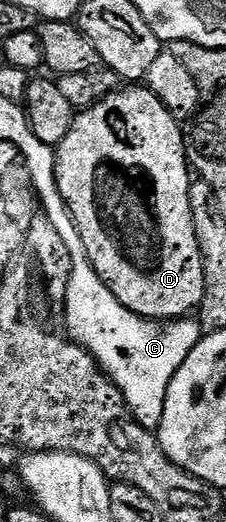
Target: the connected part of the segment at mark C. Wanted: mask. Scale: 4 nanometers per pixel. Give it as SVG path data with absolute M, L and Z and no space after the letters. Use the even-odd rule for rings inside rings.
M57 194L46 196L43 200L41 197L40 208L52 226L56 226L60 238L64 238L64 246L70 248L74 263L66 295L66 331L81 348L87 348L107 378L118 387L120 394L124 394L138 423L151 430L157 429L162 421L162 407L170 380L176 370L180 370L188 354L192 354L194 347L202 341L204 333L201 324L194 318L159 322L129 312L90 265L64 198Z

